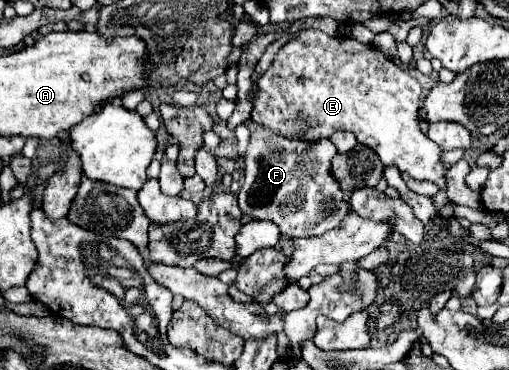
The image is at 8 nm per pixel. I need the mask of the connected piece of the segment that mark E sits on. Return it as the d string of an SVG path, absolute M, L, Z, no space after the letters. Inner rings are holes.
M302 30L302 34L280 48L274 64L258 78L258 96L252 108L252 120L270 126L272 130L296 138L330 138L336 130L348 130L358 142L370 146L386 168L396 166L400 172L408 172L412 178L434 182L438 188L446 188L448 166L442 162L444 150L432 142L420 130L420 96L422 88L416 78L396 68L378 48L362 44L346 36L328 36L320 30Z

